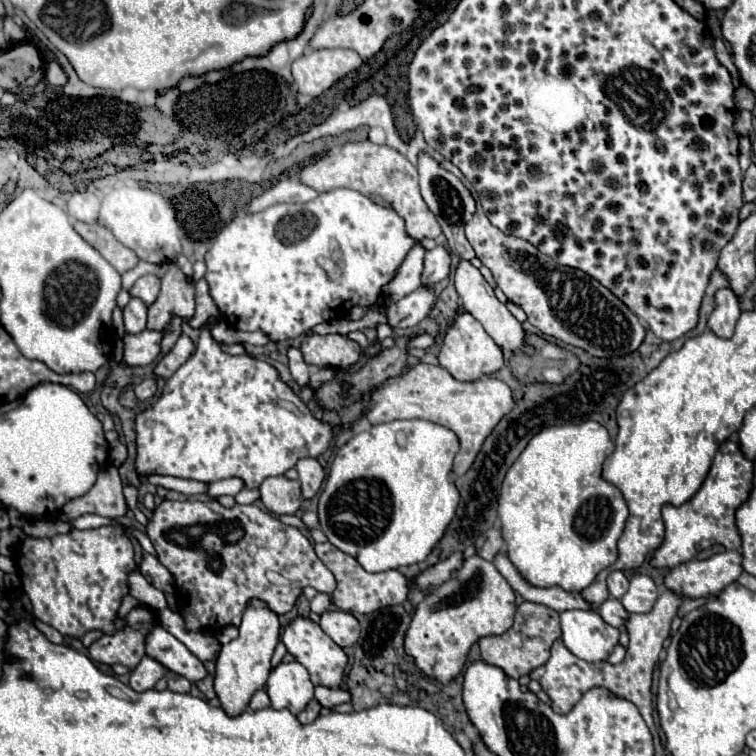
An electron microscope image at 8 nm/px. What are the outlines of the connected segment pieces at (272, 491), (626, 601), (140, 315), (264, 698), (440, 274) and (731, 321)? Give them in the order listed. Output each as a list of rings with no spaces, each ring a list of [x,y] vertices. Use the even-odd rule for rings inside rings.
[[[276,475],[276,477],[268,477],[264,479],[264,483],[260,485],[260,495],[262,495],[262,503],[266,505],[268,511],[272,511],[274,515],[282,515],[282,513],[296,513],[300,507],[300,499],[292,501],[290,493],[300,495],[300,483],[294,479],[288,479],[284,475]]]
[[[636,573],[630,579],[628,593],[620,599],[628,613],[648,613],[658,599],[658,587],[654,585],[650,575]]]
[[[132,297],[124,311],[124,325],[128,333],[140,333],[146,329],[146,305],[142,299]]]
[[[264,689],[256,691],[256,695],[254,695],[254,697],[252,697],[252,701],[250,701],[250,709],[252,709],[252,711],[256,711],[256,709],[264,709],[264,707],[268,707],[268,705],[270,705],[268,693],[266,693]]]
[[[436,245],[432,251],[426,251],[422,285],[434,285],[446,279],[448,273],[450,273],[450,253],[442,245]]]
[[[724,287],[718,289],[716,295],[716,307],[708,319],[708,327],[718,335],[718,337],[732,337],[736,321],[740,317],[740,303],[738,297],[734,295],[732,289]]]

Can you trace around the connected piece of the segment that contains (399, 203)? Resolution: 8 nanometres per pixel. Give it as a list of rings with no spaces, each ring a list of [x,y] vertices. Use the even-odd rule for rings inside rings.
[[[354,141],[354,143],[346,143],[344,147],[326,153],[324,157],[320,157],[316,163],[306,165],[298,179],[316,189],[318,193],[324,191],[332,191],[338,187],[346,187],[346,189],[354,189],[360,191],[362,195],[376,195],[380,199],[384,199],[406,223],[406,231],[412,239],[420,241],[424,237],[430,239],[440,239],[442,237],[442,229],[436,223],[436,217],[432,215],[432,211],[428,209],[428,205],[424,203],[420,189],[418,189],[418,171],[416,167],[404,157],[400,155],[396,149],[386,147],[386,145],[374,145],[370,141]]]

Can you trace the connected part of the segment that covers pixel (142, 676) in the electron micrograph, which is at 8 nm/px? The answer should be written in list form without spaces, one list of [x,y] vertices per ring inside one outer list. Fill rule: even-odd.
[[[144,655],[142,661],[138,663],[138,667],[132,671],[130,675],[130,687],[134,691],[148,691],[154,689],[156,681],[160,677],[164,677],[166,669],[162,663],[158,663],[156,659],[152,659],[150,655]]]

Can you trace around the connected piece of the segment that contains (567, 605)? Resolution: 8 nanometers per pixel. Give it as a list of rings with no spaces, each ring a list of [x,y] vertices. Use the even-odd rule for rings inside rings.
[[[496,553],[496,559],[492,561],[496,569],[506,577],[506,581],[512,585],[516,593],[520,593],[524,599],[532,603],[540,603],[546,607],[552,607],[554,611],[562,613],[568,609],[590,609],[590,605],[580,597],[580,593],[564,591],[562,587],[532,587],[510,563],[506,553]]]

